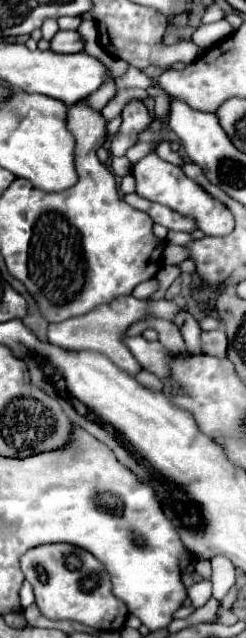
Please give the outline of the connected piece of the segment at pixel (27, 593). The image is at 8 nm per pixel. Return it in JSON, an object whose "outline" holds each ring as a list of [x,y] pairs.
{"outline":[[[24,581],[19,596],[22,608],[26,608],[35,602],[33,588],[28,581]]]}

